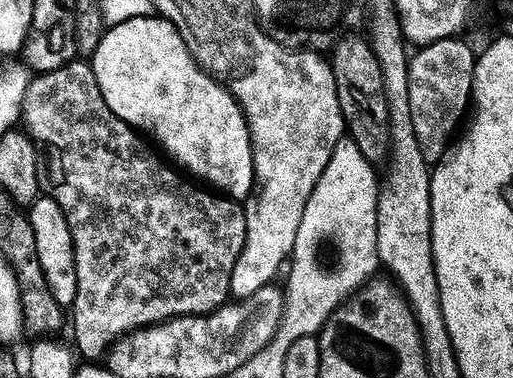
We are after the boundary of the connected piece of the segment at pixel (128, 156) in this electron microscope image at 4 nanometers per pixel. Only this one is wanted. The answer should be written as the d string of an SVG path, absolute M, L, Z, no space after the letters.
M75 59L71 65L60 67L60 71L35 76L26 92L22 108L22 121L25 132L29 133L34 144L38 146L41 160L44 162L45 192L53 201L60 203L60 207L68 219L68 227L72 227L72 243L76 247L76 279L80 279L80 287L76 291L76 303L72 306L72 313L74 313L72 345L77 356L81 360L83 357L83 362L101 362L114 348L114 344L122 340L123 337L127 337L129 333L139 333L140 330L148 329L151 325L163 325L164 322L174 321L177 317L205 317L206 314L221 309L231 300L230 288L232 287L233 271L236 270L237 260L241 258L245 247L245 208L239 202L231 201L225 195L211 195L205 188L202 188L203 190L193 189L189 185L191 182L177 168L167 164L157 152L154 154L145 145L147 142L140 136L139 130L121 121L112 111L112 107L108 107L108 103L104 103L100 83L96 83L93 64L82 59Z

